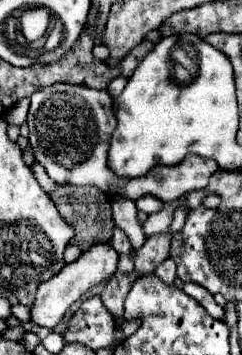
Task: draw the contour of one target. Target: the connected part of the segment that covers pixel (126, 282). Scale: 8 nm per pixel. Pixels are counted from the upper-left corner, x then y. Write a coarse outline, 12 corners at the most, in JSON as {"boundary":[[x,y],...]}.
{"boundary":[[115,273],[101,299],[109,313],[123,317],[123,301],[135,279],[133,273]]}

